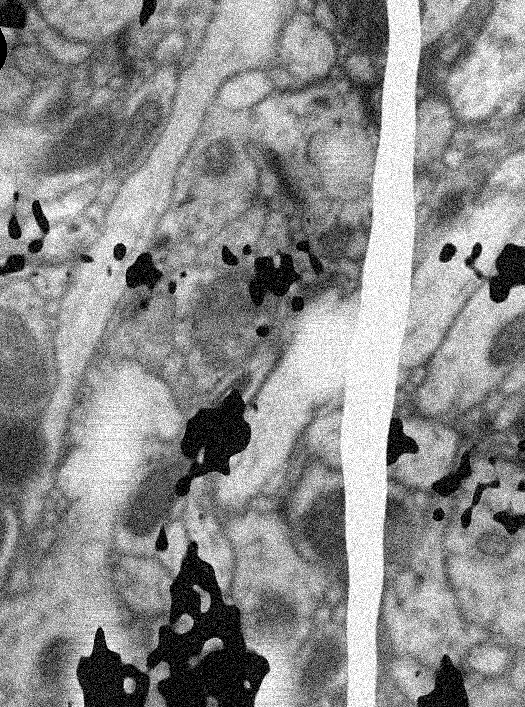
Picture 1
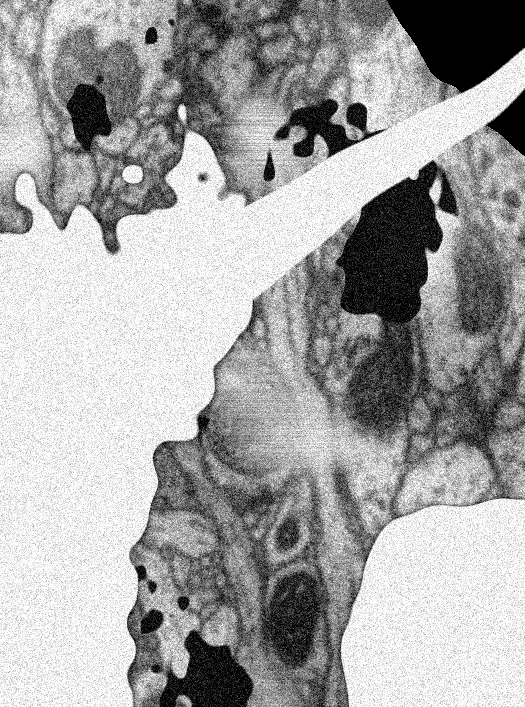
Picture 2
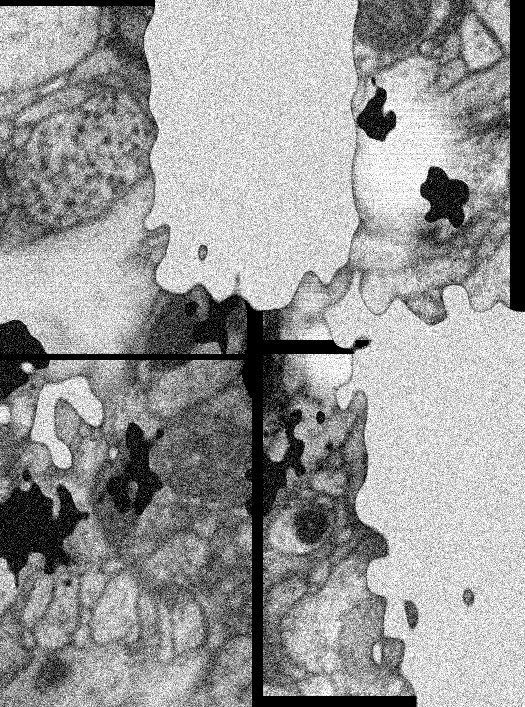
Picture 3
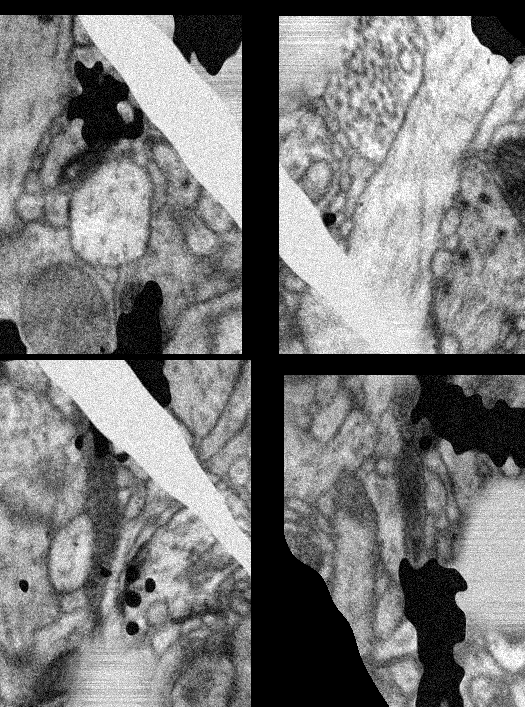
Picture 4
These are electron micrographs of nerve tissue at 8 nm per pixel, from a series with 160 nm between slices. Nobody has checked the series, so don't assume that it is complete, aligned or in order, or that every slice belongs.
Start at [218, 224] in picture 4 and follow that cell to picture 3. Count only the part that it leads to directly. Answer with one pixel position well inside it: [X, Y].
[56, 629]

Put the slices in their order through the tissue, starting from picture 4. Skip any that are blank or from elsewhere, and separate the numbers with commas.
4, 3, 2, 1

